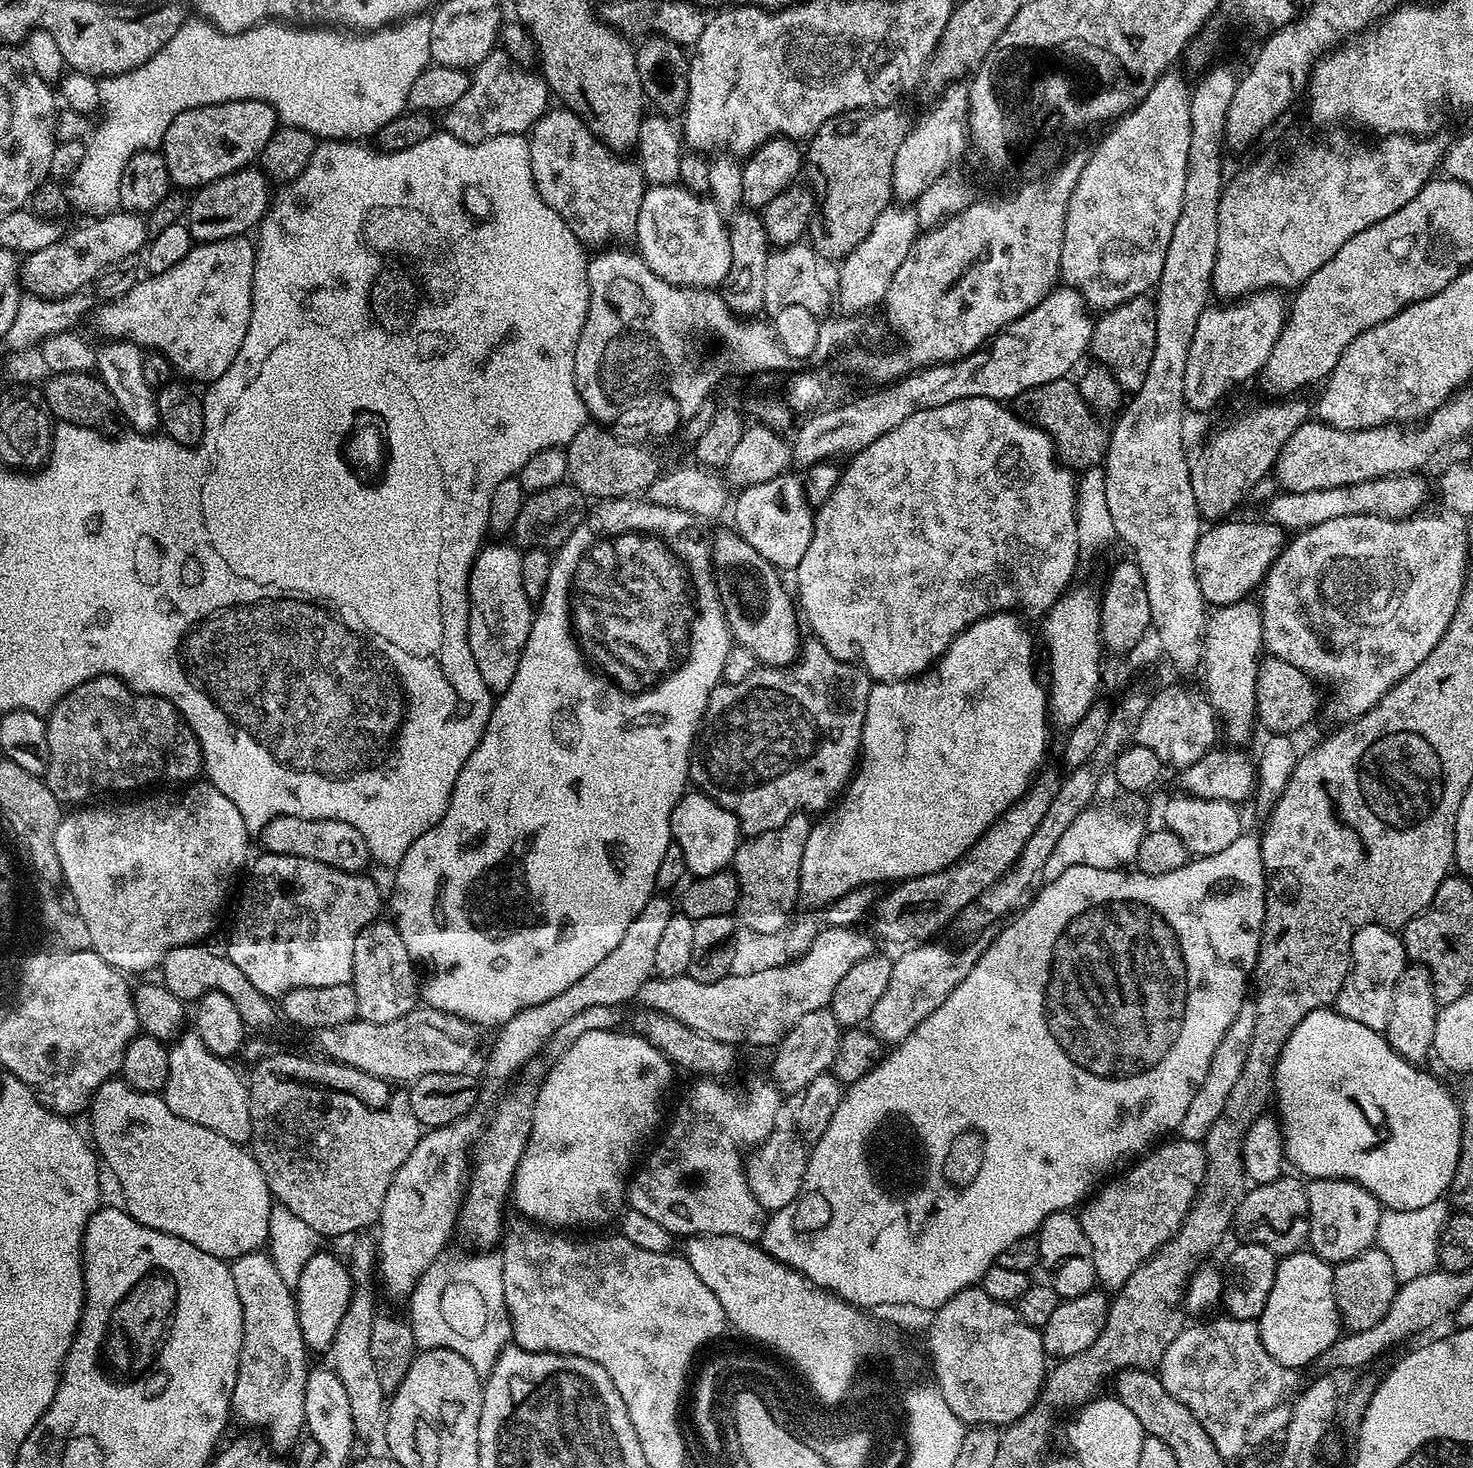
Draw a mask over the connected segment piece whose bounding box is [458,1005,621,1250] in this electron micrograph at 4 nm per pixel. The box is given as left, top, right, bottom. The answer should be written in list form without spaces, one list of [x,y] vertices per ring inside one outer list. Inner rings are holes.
[[[609,1005],[589,1006],[582,1010],[582,1014],[574,1014],[567,1022],[562,1022],[558,1030],[546,1041],[542,1049],[541,1058],[533,1058],[520,1069],[518,1081],[520,1084],[511,1085],[512,1093],[508,1100],[504,1100],[492,1112],[492,1117],[487,1117],[484,1130],[479,1140],[474,1145],[474,1167],[466,1181],[464,1199],[460,1202],[460,1214],[458,1228],[465,1232],[470,1239],[474,1240],[479,1249],[490,1250],[497,1247],[502,1240],[506,1227],[506,1215],[504,1216],[504,1203],[507,1205],[512,1191],[512,1180],[516,1176],[516,1166],[520,1161],[528,1139],[532,1133],[534,1122],[534,1106],[536,1105],[536,1090],[544,1081],[550,1065],[557,1060],[582,1034],[590,1034],[590,1030],[615,1029],[620,1020],[621,1009],[611,1008]]]

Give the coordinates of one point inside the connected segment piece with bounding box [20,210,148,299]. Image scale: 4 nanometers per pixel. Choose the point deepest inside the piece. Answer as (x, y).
(70, 265)

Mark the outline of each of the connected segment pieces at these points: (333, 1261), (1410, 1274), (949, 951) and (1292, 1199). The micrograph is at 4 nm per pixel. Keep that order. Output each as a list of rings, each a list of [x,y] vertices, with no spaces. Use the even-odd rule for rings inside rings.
[[[325,1250],[318,1251],[306,1262],[294,1289],[298,1326],[302,1330],[305,1348],[313,1353],[323,1353],[332,1345],[338,1322],[342,1322],[342,1314],[346,1314],[346,1306],[350,1306],[352,1301],[353,1287],[349,1265]]]
[[[1444,1198],[1430,1202],[1430,1206],[1418,1206],[1418,1210],[1381,1211],[1376,1244],[1390,1258],[1400,1282],[1418,1278],[1437,1267],[1440,1236],[1449,1215],[1450,1204]]]
[[[976,938],[965,948],[946,948],[940,942],[920,942],[908,946],[899,957],[893,959],[890,970],[890,983],[886,986],[882,998],[878,998],[874,1010],[867,1020],[867,1027],[876,1035],[884,1046],[895,1046],[902,1043],[908,1035],[942,1002],[950,996],[954,989],[974,970],[974,962],[978,962],[984,953],[986,944]]]
[[[1299,1175],[1280,1176],[1257,1188],[1249,1187],[1236,1208],[1234,1232],[1245,1244],[1266,1246],[1277,1257],[1299,1252],[1308,1244],[1308,1189]]]

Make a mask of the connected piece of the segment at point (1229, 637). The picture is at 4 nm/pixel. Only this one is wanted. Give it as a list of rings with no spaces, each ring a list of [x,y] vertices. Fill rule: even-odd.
[[[1245,598],[1225,604],[1207,617],[1202,663],[1203,687],[1222,725],[1223,735],[1224,732],[1228,735],[1229,745],[1244,746],[1252,736],[1252,724],[1254,728],[1257,723],[1256,678],[1264,651],[1262,614],[1255,599]]]

